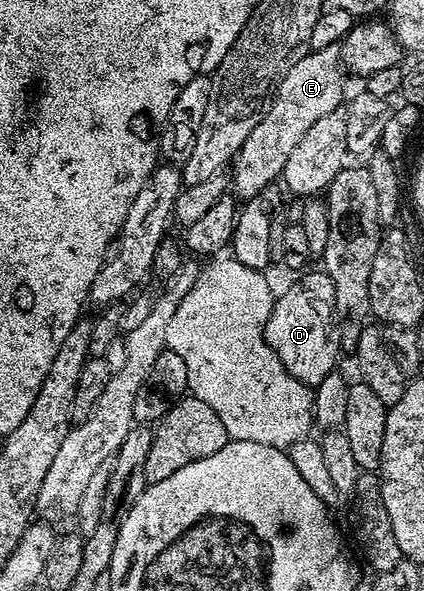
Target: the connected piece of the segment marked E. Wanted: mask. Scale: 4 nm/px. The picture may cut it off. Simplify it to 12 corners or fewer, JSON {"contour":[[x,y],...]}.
{"contour":[[340,48],[309,50],[230,164],[241,200],[345,102]]}

